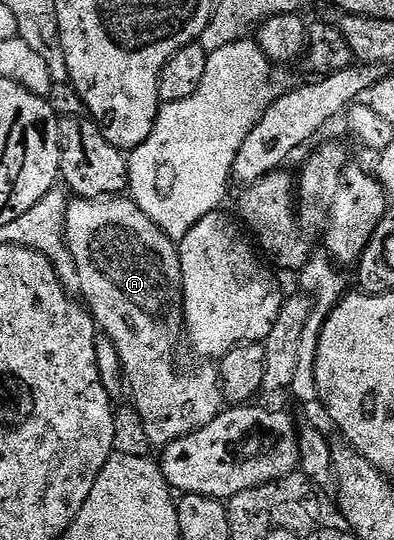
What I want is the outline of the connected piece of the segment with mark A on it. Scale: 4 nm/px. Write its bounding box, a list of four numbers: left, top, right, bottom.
[66,195,224,447]

